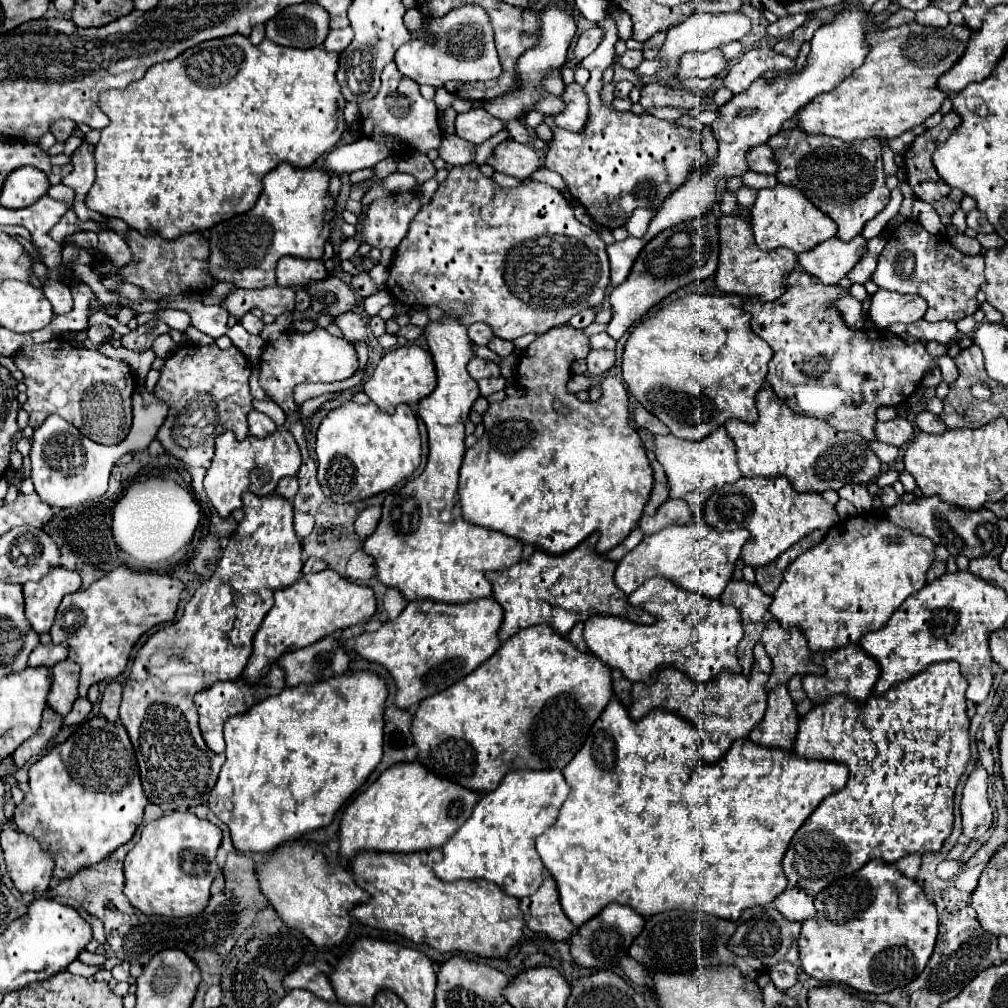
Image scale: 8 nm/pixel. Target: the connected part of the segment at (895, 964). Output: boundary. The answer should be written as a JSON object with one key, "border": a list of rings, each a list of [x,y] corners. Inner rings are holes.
{"border":[[[880,860],[868,862],[856,874],[844,876],[832,886],[824,888],[814,898],[814,906],[818,914],[802,922],[798,950],[802,970],[818,982],[840,982],[860,992],[884,994],[912,982],[932,956],[938,934],[936,906],[924,896],[916,880],[906,878],[894,864]]]}

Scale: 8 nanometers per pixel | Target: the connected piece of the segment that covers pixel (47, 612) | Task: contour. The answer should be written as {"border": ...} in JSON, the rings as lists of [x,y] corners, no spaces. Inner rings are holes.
{"border":[[[54,568],[38,582],[24,584],[24,602],[26,602],[26,618],[30,626],[44,634],[50,630],[58,604],[64,594],[80,590],[80,574],[64,568]]]}

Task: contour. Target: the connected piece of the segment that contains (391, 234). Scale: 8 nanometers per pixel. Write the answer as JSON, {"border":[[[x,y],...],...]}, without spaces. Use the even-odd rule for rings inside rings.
{"border":[[[414,192],[406,194],[388,194],[368,204],[364,212],[364,222],[358,224],[354,238],[360,238],[360,244],[372,248],[396,248],[408,232],[410,220],[420,210],[418,196]]]}

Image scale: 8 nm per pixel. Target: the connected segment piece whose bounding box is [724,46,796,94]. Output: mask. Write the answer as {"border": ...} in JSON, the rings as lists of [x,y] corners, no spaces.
{"border":[[[764,46],[758,50],[748,50],[746,54],[742,54],[742,58],[728,70],[726,78],[724,78],[724,86],[732,92],[732,94],[742,94],[750,88],[750,84],[760,78],[764,72],[768,70],[786,70],[786,66],[790,66],[790,70],[796,66],[790,58],[784,58],[780,54],[776,54],[772,48]]]}

